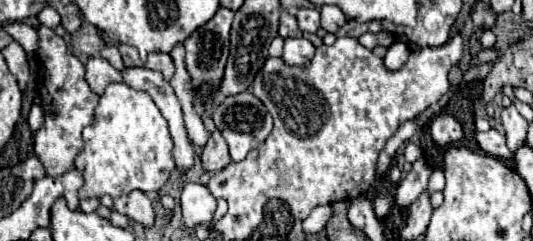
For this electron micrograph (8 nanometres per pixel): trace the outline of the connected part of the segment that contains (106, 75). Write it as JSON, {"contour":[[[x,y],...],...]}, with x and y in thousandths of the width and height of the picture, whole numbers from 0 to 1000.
{"contour":[[[167,237],[159,286],[163,286],[163,344],[182,394],[189,394],[205,344],[231,328],[227,303],[216,278],[208,278],[208,261],[193,237]]]}

